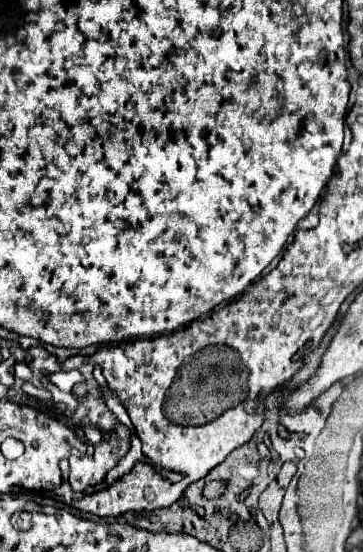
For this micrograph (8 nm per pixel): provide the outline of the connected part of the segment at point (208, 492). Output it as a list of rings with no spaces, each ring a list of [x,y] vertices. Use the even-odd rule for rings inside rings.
[[[207,482],[203,488],[203,498],[207,500],[221,498],[221,494],[225,494],[225,482]]]

